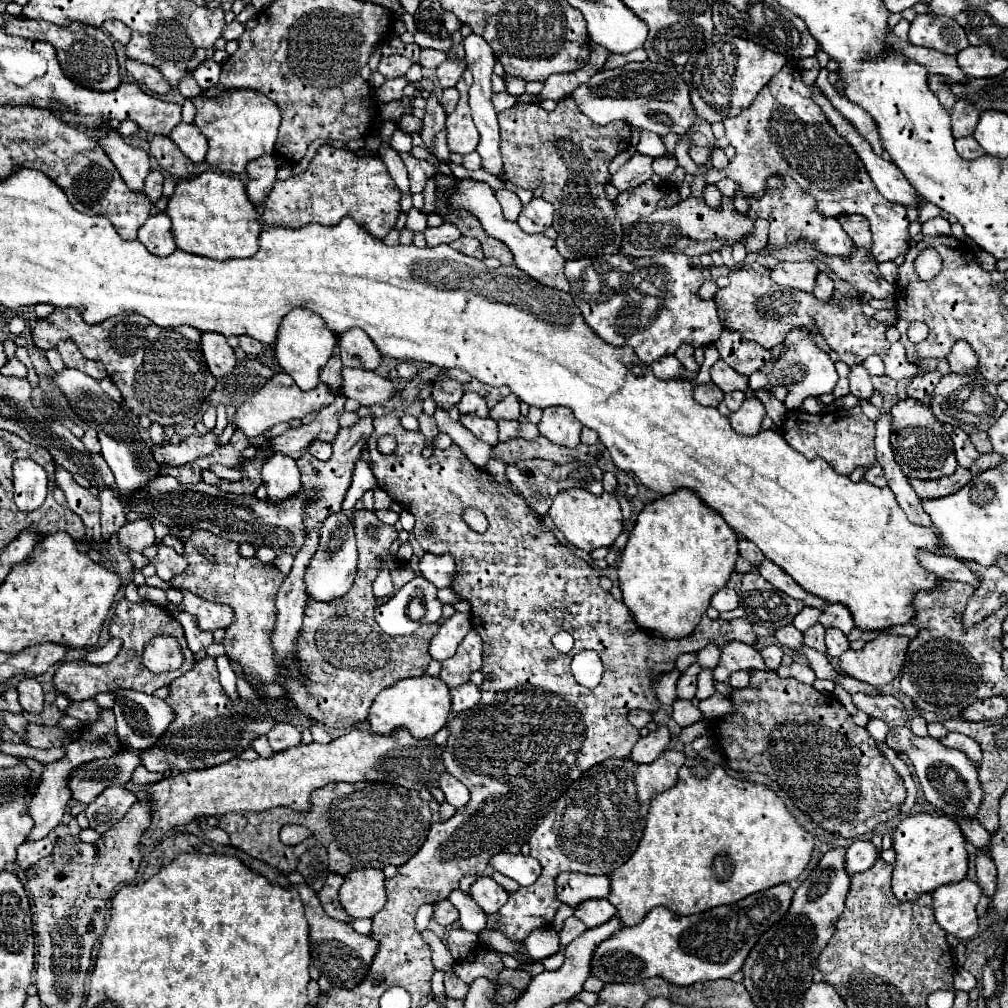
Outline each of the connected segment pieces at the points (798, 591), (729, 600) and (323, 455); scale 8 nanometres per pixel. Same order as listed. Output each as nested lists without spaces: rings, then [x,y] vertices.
[[[765,559],[757,571],[761,573],[763,579],[767,579],[773,587],[777,587],[779,591],[791,595],[793,599],[801,599],[807,607],[815,607],[819,611],[825,611],[829,607],[829,603],[825,603],[825,599],[819,599],[817,595],[809,595],[809,591],[805,591],[801,585],[793,583],[793,579],[789,579],[789,575],[785,575],[785,571],[781,571],[781,567],[777,567],[775,563],[771,563],[769,559]]]
[[[723,587],[721,591],[717,591],[711,599],[711,605],[723,613],[723,611],[733,611],[735,607],[739,607],[739,595],[735,593],[735,589],[729,589],[729,587]]]
[[[315,441],[311,447],[309,447],[309,453],[321,461],[327,461],[331,457],[331,445],[325,443],[325,441]]]

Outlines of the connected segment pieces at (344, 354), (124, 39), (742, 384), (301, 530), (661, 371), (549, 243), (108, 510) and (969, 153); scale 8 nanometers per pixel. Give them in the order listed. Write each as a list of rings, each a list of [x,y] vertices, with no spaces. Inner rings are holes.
[[[353,329],[343,333],[339,339],[341,345],[341,361],[345,367],[359,367],[359,369],[377,369],[381,361],[381,353],[361,329]]]
[[[105,21],[105,23],[103,23],[103,29],[105,29],[107,33],[111,33],[111,37],[113,37],[115,41],[119,41],[119,43],[123,43],[123,45],[129,43],[131,31],[129,31],[129,27],[127,27],[125,23],[121,23],[121,21]]]
[[[719,359],[711,367],[711,381],[721,387],[721,391],[731,393],[731,391],[747,391],[749,389],[749,379],[745,375],[739,375],[733,371],[723,359]]]
[[[171,475],[157,477],[149,487],[145,487],[145,495],[141,495],[139,507],[135,507],[137,513],[143,513],[147,517],[159,519],[163,525],[173,527],[187,527],[187,529],[207,529],[215,535],[221,535],[223,539],[235,541],[235,543],[251,543],[251,545],[267,545],[277,555],[291,553],[295,555],[303,543],[305,543],[305,489],[301,487],[299,493],[279,501],[271,503],[269,499],[257,499],[255,495],[235,495],[235,493],[223,493],[215,485],[197,483],[197,485],[181,485]]]
[[[671,355],[669,359],[659,359],[657,363],[653,363],[651,369],[657,379],[665,379],[665,381],[675,379],[677,381],[677,379],[681,379],[681,373],[685,367],[681,365],[681,361],[675,355]]]
[[[463,179],[461,185],[457,187],[457,191],[449,195],[449,205],[457,207],[457,209],[463,207],[469,213],[473,213],[491,237],[503,241],[511,249],[511,253],[515,257],[515,265],[521,271],[525,271],[529,277],[533,277],[541,285],[547,285],[547,287],[553,287],[553,289],[559,289],[559,291],[569,291],[569,281],[565,277],[565,259],[561,259],[561,255],[555,247],[555,241],[547,239],[541,233],[539,235],[529,235],[529,233],[521,231],[521,227],[517,223],[507,221],[501,213],[501,205],[499,205],[497,197],[493,195],[493,189],[487,183],[475,181],[475,179]]]
[[[109,487],[101,489],[99,499],[101,499],[101,529],[105,531],[105,539],[109,539],[113,533],[121,529],[121,525],[127,523],[125,507],[115,495],[115,491]]]
[[[961,137],[961,139],[955,139],[955,147],[957,147],[957,153],[965,159],[977,159],[981,155],[985,155],[985,151],[981,149],[981,145],[973,139],[973,137]]]

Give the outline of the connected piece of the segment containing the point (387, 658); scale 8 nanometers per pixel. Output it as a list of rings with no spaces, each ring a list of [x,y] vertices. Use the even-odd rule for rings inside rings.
[[[369,509],[353,511],[353,523],[359,551],[355,583],[345,597],[335,599],[329,605],[313,601],[307,603],[297,647],[299,677],[287,675],[285,681],[289,699],[297,705],[297,709],[307,717],[325,723],[327,727],[351,727],[359,721],[365,721],[373,699],[383,689],[395,685],[399,679],[425,675],[427,665],[431,661],[431,633],[429,637],[423,637],[421,633],[413,633],[409,637],[389,637],[381,631],[373,617],[373,609],[385,601],[373,595],[373,581],[381,573],[375,561],[377,557],[383,557],[387,561],[395,591],[399,591],[415,577],[415,571],[407,563],[403,565],[401,561],[391,557],[389,547],[397,539],[395,527],[381,523],[375,511]],[[369,525],[379,529],[379,535],[375,539],[367,537],[365,533],[365,527]],[[329,619],[337,623],[327,623]]]

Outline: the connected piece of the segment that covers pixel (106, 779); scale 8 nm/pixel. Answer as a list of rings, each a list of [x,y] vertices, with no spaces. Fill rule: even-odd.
[[[121,751],[109,759],[97,759],[81,765],[77,771],[73,771],[69,781],[73,799],[87,805],[111,785],[125,787],[139,765],[139,755],[129,751]]]

